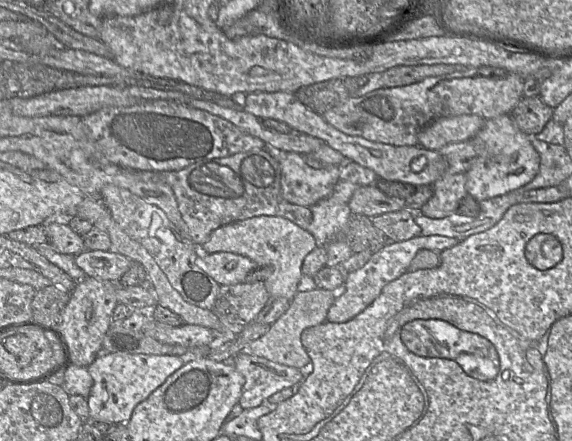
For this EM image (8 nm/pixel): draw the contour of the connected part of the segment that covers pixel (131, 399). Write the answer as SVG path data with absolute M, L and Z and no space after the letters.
M100 353L87 367L93 379L87 397L90 419L111 424L126 424L136 405L181 368L186 360L187 358L177 355Z

